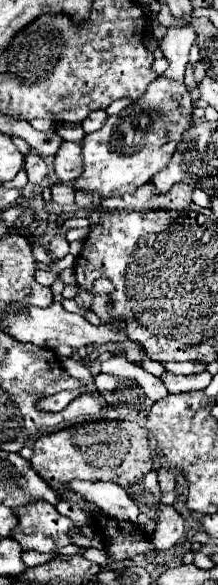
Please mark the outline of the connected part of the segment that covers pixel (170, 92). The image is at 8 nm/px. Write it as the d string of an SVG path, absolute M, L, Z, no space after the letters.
M190 25L186 27L168 27L166 37L160 41L160 49L164 57L170 61L170 67L150 83L146 95L138 99L136 103L128 105L122 109L118 115L108 117L102 129L86 135L82 139L82 161L84 161L84 171L80 177L70 181L74 191L82 191L86 195L94 197L114 197L114 195L124 195L124 193L134 193L138 187L148 183L166 163L170 161L170 155L174 153L174 147L178 145L178 139L182 139L182 131L190 127L192 123L192 101L190 95L184 87L184 67L188 63L188 51L196 39L196 33Z

